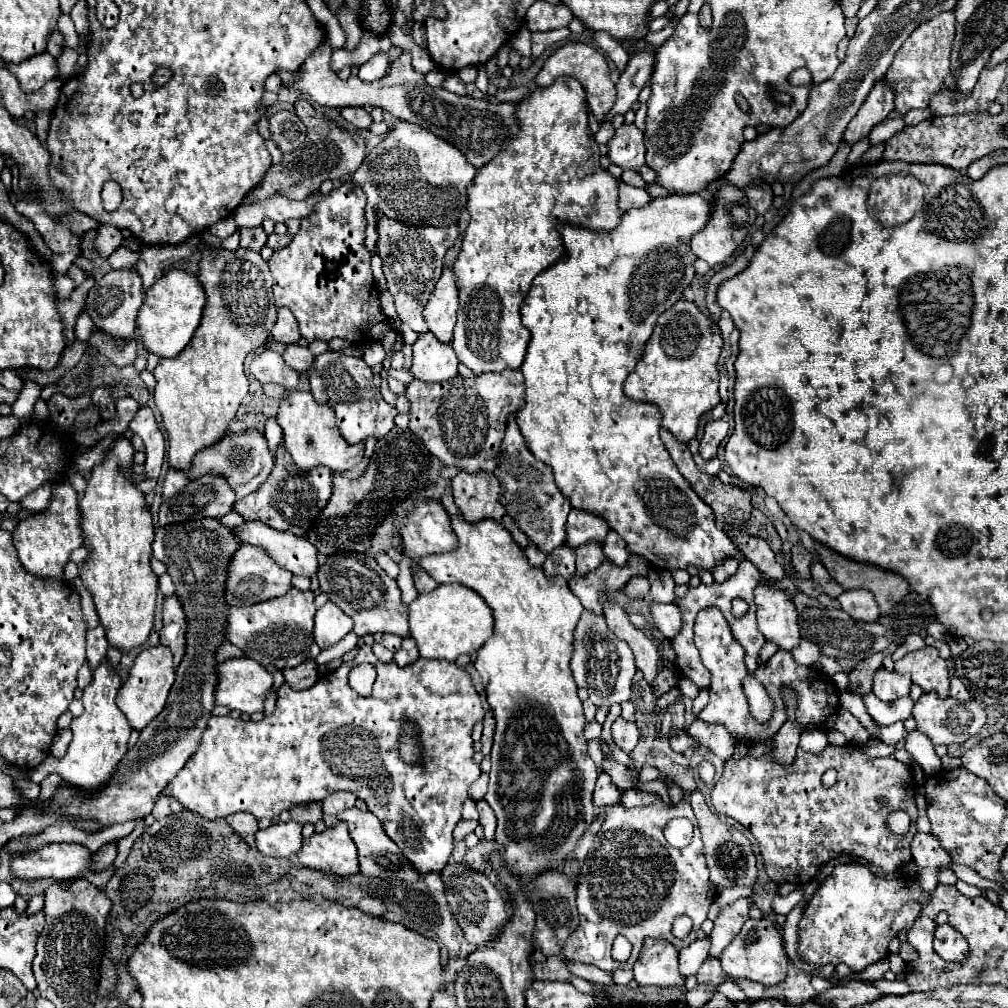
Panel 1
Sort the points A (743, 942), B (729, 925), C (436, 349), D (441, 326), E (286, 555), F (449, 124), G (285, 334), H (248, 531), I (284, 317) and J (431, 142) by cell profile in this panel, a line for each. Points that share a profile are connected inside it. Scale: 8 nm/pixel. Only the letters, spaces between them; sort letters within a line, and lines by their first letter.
A
B
C
D
E H
F
G I
J

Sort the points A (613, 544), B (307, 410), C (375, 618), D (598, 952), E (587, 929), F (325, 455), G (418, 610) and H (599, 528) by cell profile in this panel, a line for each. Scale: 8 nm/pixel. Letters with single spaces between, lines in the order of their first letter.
A
B F
C
D E
G
H

